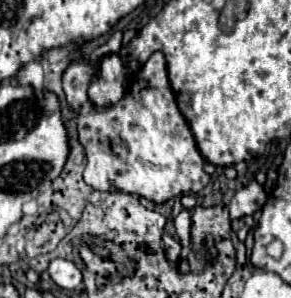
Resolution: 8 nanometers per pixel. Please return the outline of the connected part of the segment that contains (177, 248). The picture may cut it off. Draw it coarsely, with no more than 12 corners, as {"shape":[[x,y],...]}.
{"shape":[[163,234],[163,248],[169,260],[179,260],[181,242]]}

